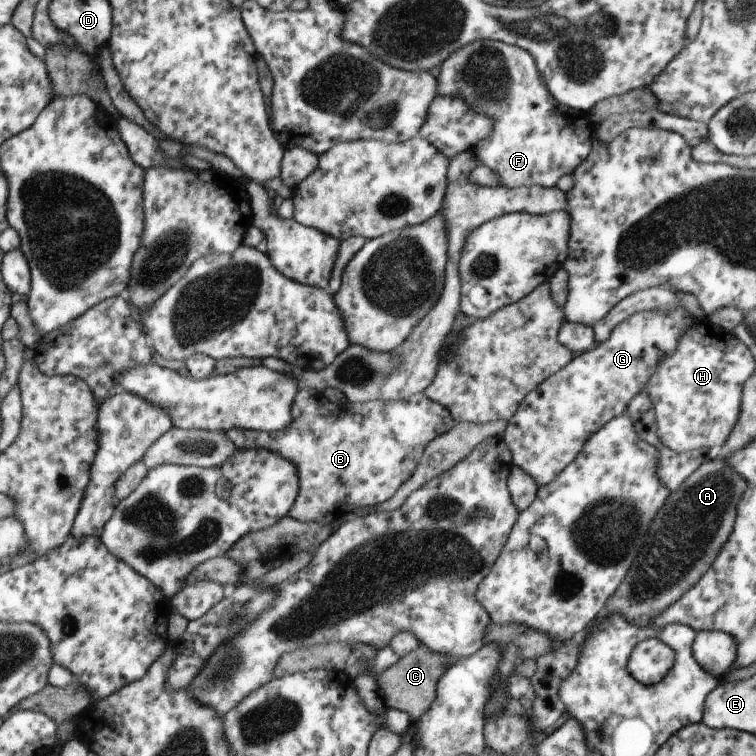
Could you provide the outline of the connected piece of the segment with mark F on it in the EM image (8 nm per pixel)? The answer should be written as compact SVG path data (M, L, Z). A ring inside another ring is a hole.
M482 39L456 50L444 60L440 68L438 96L460 96L466 108L488 116L488 120L492 118L492 134L474 144L470 154L480 160L480 165L488 166L492 172L496 172L500 178L500 187L556 187L562 176L572 174L588 158L595 131L595 122L589 121L591 114L562 105L552 96L528 50L500 41Z

